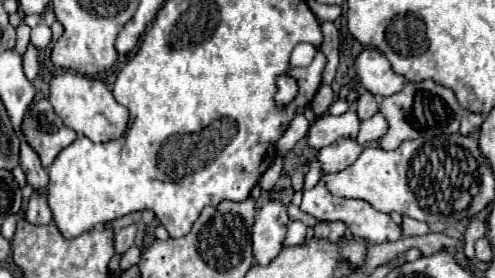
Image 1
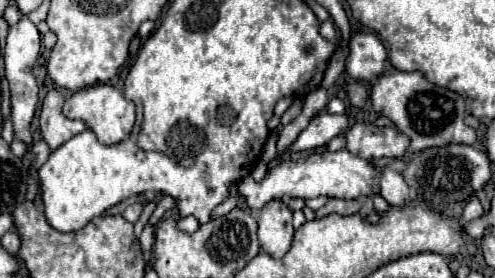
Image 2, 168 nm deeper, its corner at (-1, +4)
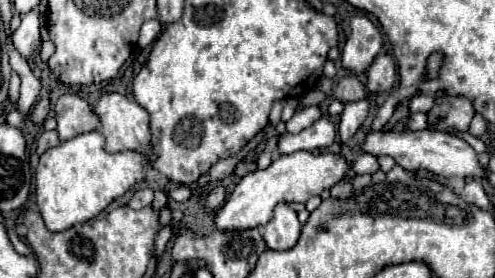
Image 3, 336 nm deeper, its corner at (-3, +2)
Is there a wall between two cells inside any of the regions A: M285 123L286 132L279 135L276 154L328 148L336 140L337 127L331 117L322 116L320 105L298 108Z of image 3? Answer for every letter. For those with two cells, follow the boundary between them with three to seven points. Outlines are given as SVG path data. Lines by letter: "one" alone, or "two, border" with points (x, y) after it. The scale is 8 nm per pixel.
A: two, border (322, 116), (295, 133), (287, 132)

